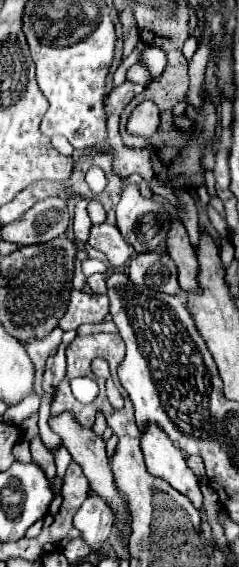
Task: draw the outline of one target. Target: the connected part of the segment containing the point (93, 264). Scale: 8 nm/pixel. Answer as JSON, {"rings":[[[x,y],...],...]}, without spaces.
{"rings":[[[88,259],[82,262],[82,269],[84,269],[86,277],[90,277],[90,275],[94,275],[94,273],[98,273],[98,271],[102,271],[102,273],[107,273],[109,267],[98,259]]]}

